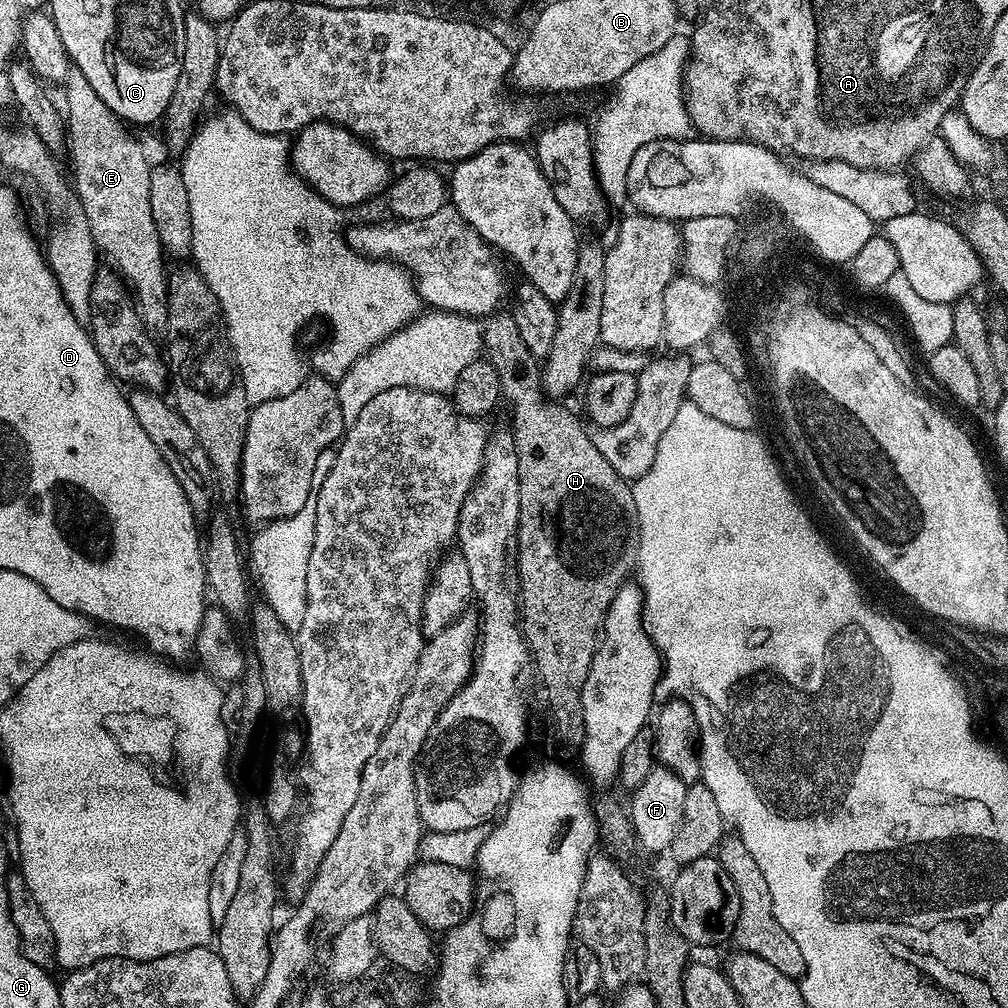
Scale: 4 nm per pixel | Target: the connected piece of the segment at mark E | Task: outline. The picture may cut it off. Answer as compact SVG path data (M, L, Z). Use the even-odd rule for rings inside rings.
M77 70L69 71L66 81L68 88L68 112L66 108L66 148L72 151L72 176L74 191L85 211L86 222L92 231L97 249L109 260L111 267L128 285L132 299L145 328L163 329L168 323L168 272L164 268L165 253L160 246L158 230L154 230L154 218L150 214L150 174L153 165L148 164L144 148L131 136L129 125L115 116L98 98L94 86Z

